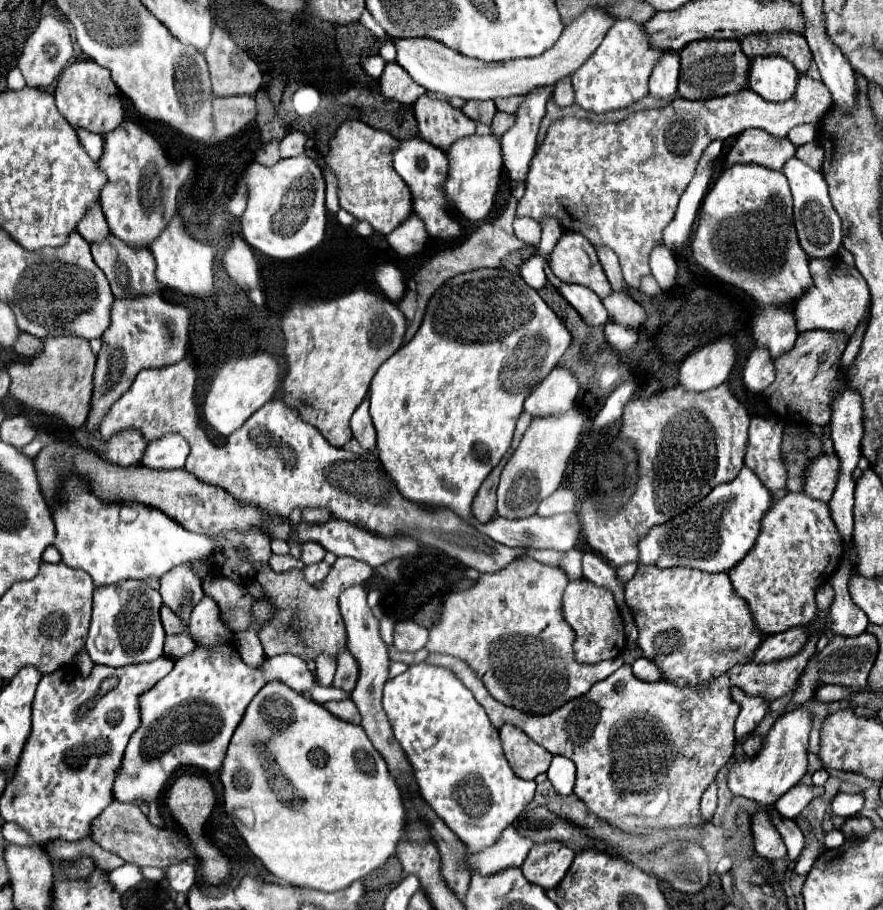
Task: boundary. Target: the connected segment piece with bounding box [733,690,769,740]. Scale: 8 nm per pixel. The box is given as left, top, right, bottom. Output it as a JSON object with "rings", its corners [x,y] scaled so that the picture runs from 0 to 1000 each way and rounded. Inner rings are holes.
{"rings":[[[830,758],[830,767],[839,774],[839,785],[835,787],[835,793],[832,793],[832,811],[841,813],[846,807],[855,802],[855,798],[869,785],[871,771],[866,771],[864,767],[841,765],[839,758]]]}

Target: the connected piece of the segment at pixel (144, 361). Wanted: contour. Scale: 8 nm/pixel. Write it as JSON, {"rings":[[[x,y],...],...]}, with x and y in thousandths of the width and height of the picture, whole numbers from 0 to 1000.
{"rings":[[[182,319],[130,330],[126,336],[126,358],[117,365],[114,374],[117,380],[110,389],[108,429],[99,462],[101,475],[110,473],[114,455],[119,455],[119,451],[123,451],[123,446],[128,446],[128,442],[133,442],[133,437],[146,429],[151,415],[162,404],[182,404],[210,393],[214,374],[214,341],[207,334],[189,332]]]}

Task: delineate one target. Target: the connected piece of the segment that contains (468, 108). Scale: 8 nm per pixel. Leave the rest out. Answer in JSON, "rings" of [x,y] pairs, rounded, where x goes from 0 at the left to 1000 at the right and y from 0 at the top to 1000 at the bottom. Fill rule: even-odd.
{"rings":[[[545,110],[545,112],[527,112],[522,123],[538,134],[554,136],[558,132],[558,125],[563,123],[563,119],[561,119],[558,110]]]}

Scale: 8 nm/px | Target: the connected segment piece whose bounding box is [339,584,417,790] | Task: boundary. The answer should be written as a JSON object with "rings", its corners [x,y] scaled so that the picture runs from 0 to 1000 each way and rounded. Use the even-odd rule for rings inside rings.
{"rings":[[[409,642],[395,644],[384,655],[384,668],[386,668],[386,675],[388,675],[391,690],[393,690],[393,712],[398,714],[398,719],[407,727],[407,747],[404,747],[402,758],[398,760],[398,769],[404,774],[407,782],[409,782],[409,789],[411,789],[409,798],[416,804],[422,820],[434,829],[445,855],[447,857],[459,855],[459,859],[463,859],[463,864],[468,864],[468,868],[472,868],[472,862],[468,859],[465,842],[463,842],[452,815],[445,811],[445,802],[441,800],[441,791],[436,789],[436,782],[434,782],[434,776],[431,776],[431,760],[434,760],[436,749],[441,747],[441,719],[438,719],[438,708],[429,699],[429,681],[422,677],[420,668],[416,664],[413,644],[409,644]],[[452,848],[456,851],[454,855],[450,855]]]}

